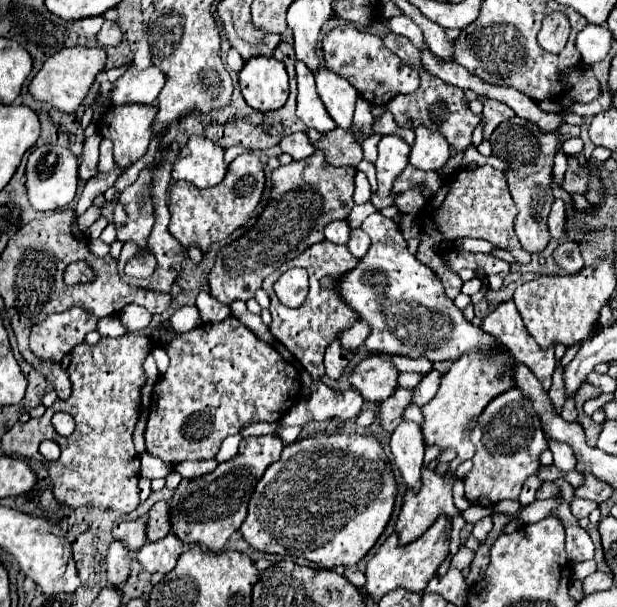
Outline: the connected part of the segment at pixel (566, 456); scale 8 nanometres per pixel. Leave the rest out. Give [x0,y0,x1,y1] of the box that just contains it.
[549,441,575,471]

